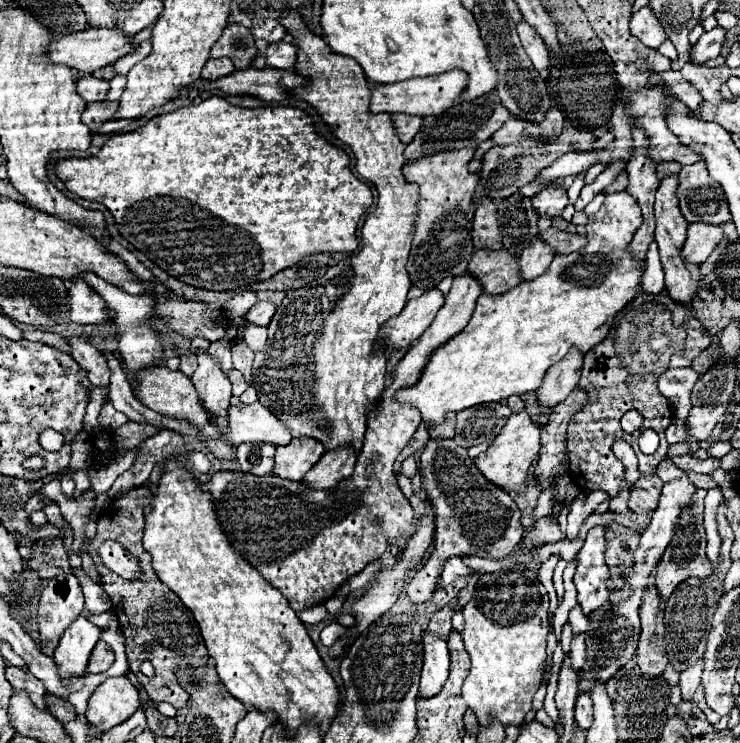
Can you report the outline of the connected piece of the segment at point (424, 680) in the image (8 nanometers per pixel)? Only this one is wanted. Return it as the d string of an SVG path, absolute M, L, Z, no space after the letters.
M424 632L424 668L420 674L420 698L432 698L448 680L450 654L444 638Z

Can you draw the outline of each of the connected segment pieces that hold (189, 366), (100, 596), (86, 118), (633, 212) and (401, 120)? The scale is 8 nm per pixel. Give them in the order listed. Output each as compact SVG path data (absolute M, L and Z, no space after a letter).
M184 354L180 358L180 368L178 368L182 374L186 376L192 376L194 370L196 370L196 356L194 354Z
M73 570L73 574L76 574L82 586L86 598L86 612L106 612L112 609L112 602L100 584L94 584L83 570Z
M92 102L86 106L84 114L82 114L82 122L88 124L92 130L98 130L98 126L102 126L108 120L116 118L116 108L120 106L120 102Z
M628 192L608 194L602 208L592 214L586 224L588 244L582 250L576 250L570 256L554 256L552 264L542 276L530 282L522 282L506 294L482 294L468 326L430 356L420 382L412 388L396 392L396 400L400 400L400 404L412 404L414 408L418 408L426 426L430 426L442 424L448 412L462 412L464 408L484 402L502 402L512 394L522 396L526 392L534 392L542 384L546 370L554 362L562 360L566 356L566 350L578 348L582 354L586 354L596 344L600 344L614 326L616 314L624 310L624 306L632 298L638 296L646 266L644 262L632 258L628 244L632 242L632 236L640 226L642 212L638 202Z
M392 114L390 116L394 122L394 132L398 134L402 144L408 144L408 140L412 140L412 136L420 130L422 126L422 118L420 116L408 116L408 114Z

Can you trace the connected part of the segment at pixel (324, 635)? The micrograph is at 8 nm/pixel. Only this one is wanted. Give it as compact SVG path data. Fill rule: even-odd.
M332 622L332 624L328 624L328 626L320 632L320 642L330 648L330 646L332 646L342 634L346 634L346 632L348 632L348 628L344 628L344 626Z

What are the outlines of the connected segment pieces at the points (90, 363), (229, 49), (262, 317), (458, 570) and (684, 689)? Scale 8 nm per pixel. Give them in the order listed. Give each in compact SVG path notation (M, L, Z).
M70 338L68 344L72 346L72 356L78 362L78 366L88 372L90 384L100 386L100 388L108 388L108 384L110 384L110 368L108 368L106 356L100 354L84 338Z
M228 24L222 32L222 36L216 40L216 44L210 50L210 58L230 58L236 70L244 70L252 64L252 58L256 56L254 36L250 30L242 24Z
M258 300L258 302L250 308L246 320L252 322L252 324L258 324L258 326L268 326L270 320L272 320L272 316L274 316L274 312L276 312L276 306L274 306L272 302L260 302L260 300Z
M452 556L452 558L444 564L444 573L441 575L439 583L442 584L442 586L448 585L452 580L466 576L468 572L470 572L470 568L468 568L462 560L458 560L456 556Z
M702 660L696 666L692 666L680 674L680 692L682 692L684 702L692 700L698 684L700 684L700 676L702 676Z

